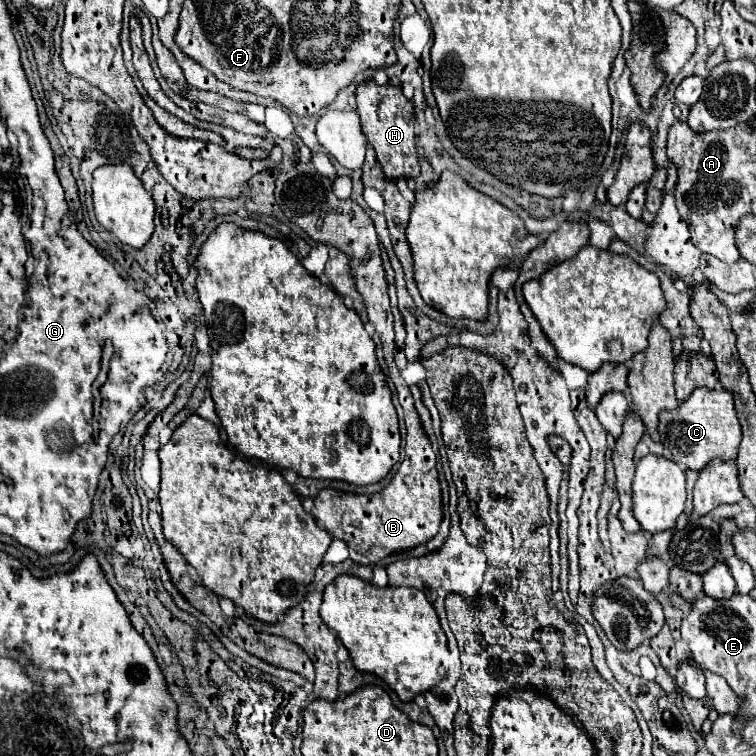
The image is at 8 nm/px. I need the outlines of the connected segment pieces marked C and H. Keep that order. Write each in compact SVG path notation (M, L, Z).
M695 388L693 394L675 410L659 414L659 442L671 452L683 470L703 470L709 460L735 460L741 442L741 426L735 414L733 396L727 390Z
M373 80L361 82L357 86L357 112L361 116L361 130L369 144L375 148L377 160L389 176L389 180L395 180L397 176L403 178L415 178L419 174L419 160L417 160L417 134L415 134L415 112L413 102L407 100L401 92L401 86L383 84L377 86Z

